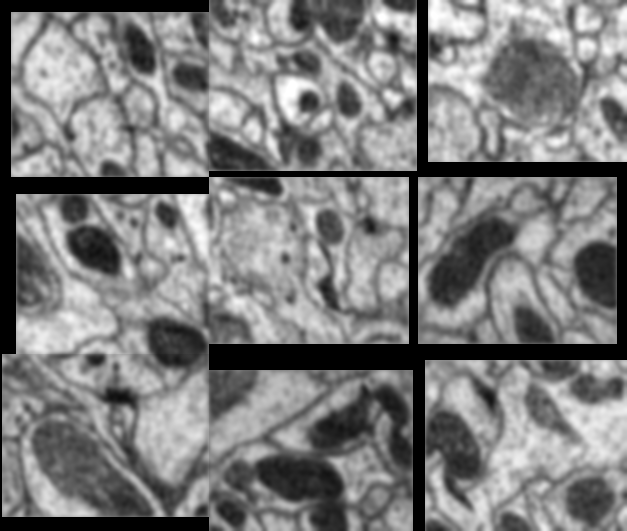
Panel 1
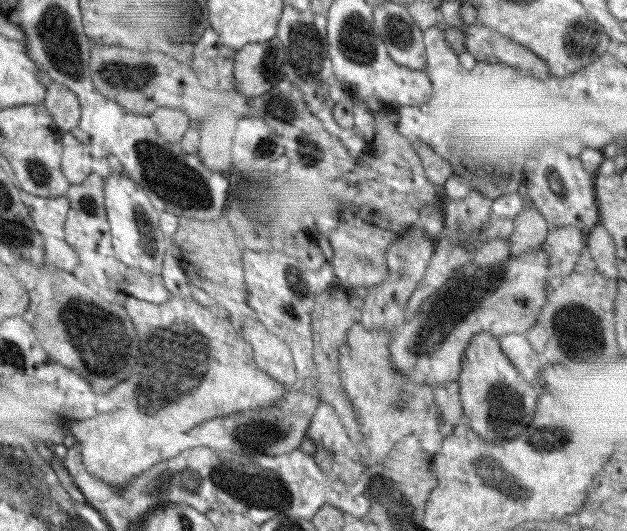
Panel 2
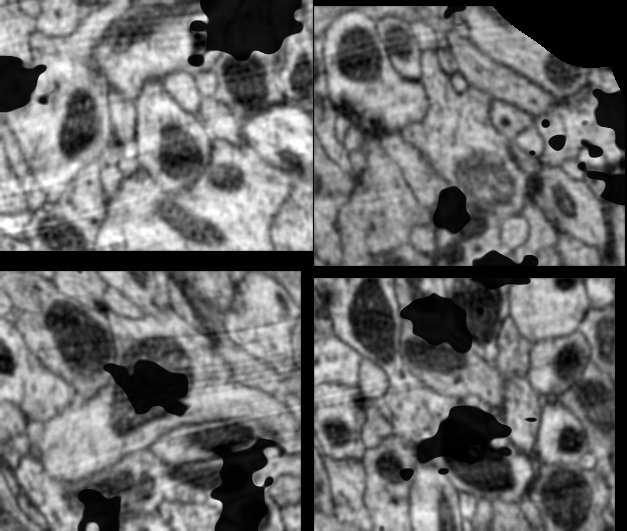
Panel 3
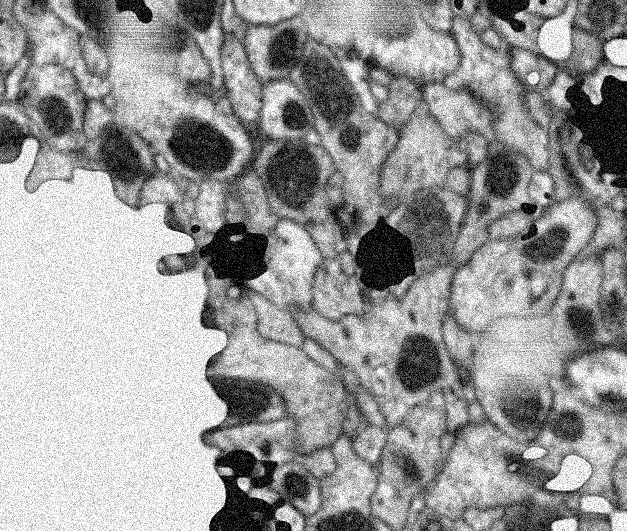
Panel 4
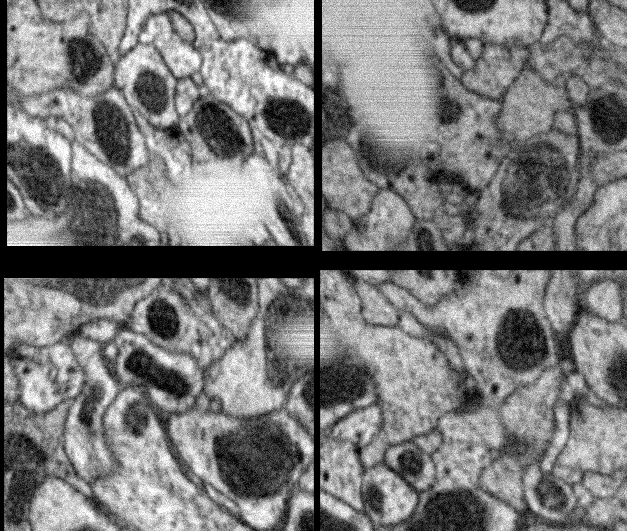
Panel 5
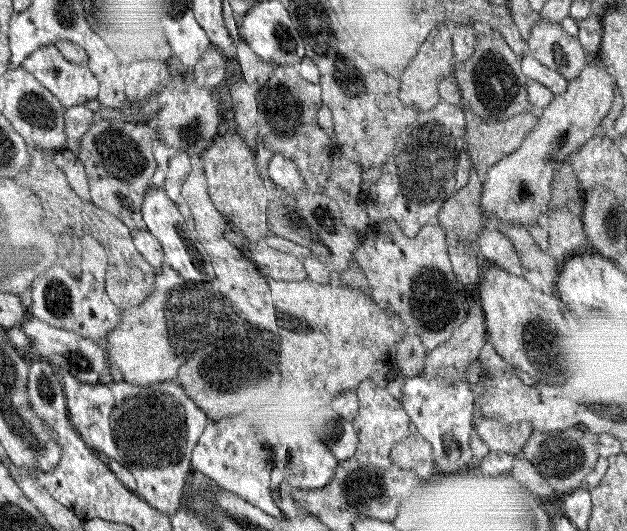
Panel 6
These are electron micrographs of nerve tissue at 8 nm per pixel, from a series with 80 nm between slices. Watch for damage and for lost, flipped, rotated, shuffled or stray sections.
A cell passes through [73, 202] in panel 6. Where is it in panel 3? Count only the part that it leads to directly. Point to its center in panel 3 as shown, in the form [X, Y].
[71, 337]

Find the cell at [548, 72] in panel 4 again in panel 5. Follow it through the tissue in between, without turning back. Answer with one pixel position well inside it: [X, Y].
[617, 27]

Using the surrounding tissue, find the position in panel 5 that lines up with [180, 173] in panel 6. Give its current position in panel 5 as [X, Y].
[283, 156]

